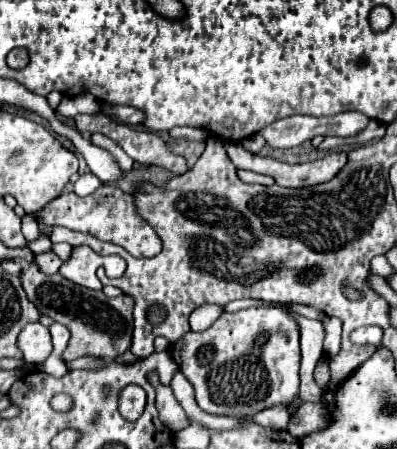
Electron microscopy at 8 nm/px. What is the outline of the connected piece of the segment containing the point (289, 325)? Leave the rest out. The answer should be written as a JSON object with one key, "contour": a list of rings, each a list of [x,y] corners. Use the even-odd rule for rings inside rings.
{"contour":[[[251,307],[237,313],[223,313],[207,331],[201,331],[201,333],[189,331],[181,341],[175,343],[175,347],[171,347],[171,355],[177,361],[179,371],[195,387],[197,405],[205,413],[247,417],[275,405],[287,405],[289,415],[295,415],[295,411],[301,405],[297,399],[299,397],[299,363],[301,363],[299,331],[297,331],[297,323],[281,309]]]}

